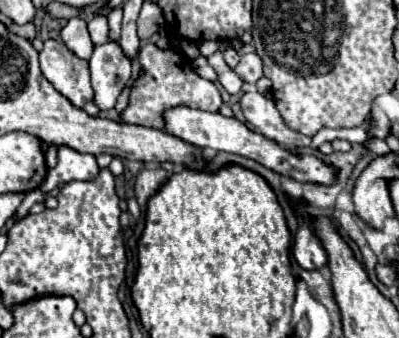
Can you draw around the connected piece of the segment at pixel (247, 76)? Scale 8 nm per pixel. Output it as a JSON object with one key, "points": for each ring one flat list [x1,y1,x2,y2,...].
{"points":[[253,52,253,54,243,54,239,64,233,68,237,72,237,76,243,80,243,82,249,82,249,84,255,84,261,76,263,76,263,64,261,64,261,58]]}

